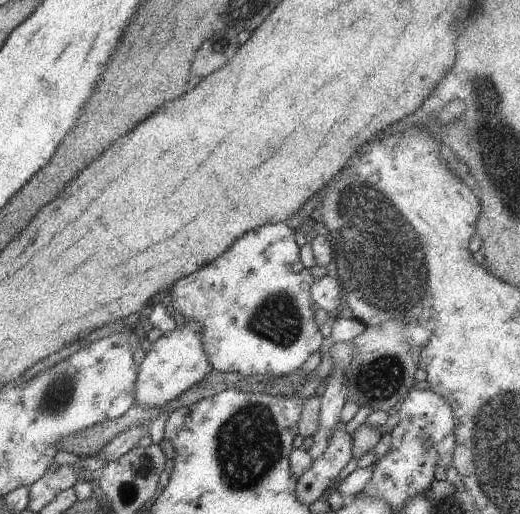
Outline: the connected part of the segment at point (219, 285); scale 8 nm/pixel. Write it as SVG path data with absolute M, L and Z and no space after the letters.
M268 224L248 232L214 264L208 264L200 272L180 280L172 288L174 311L182 312L187 321L198 320L202 324L206 334L206 352L213 368L244 376L254 376L256 372L288 376L299 371L314 352L319 352L324 338L316 324L311 292L316 278L304 267L300 252L296 234L288 224Z

